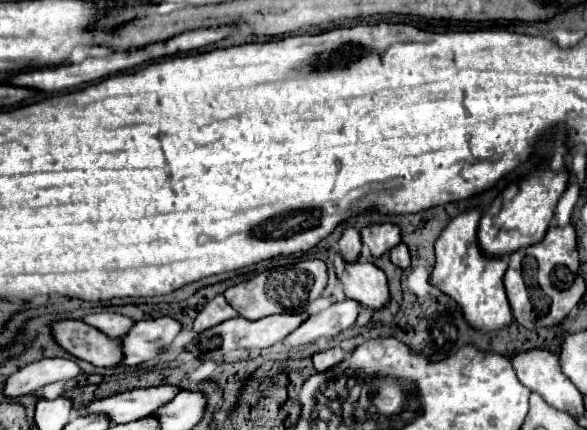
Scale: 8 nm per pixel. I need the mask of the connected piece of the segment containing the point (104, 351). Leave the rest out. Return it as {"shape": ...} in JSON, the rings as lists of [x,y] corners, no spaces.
{"shape":[[[58,320],[50,324],[50,334],[54,342],[78,360],[90,362],[94,366],[118,366],[122,352],[118,350],[118,340],[108,340],[106,334],[86,326],[80,320]]]}

